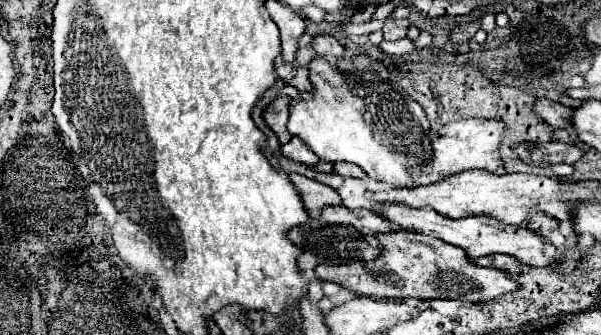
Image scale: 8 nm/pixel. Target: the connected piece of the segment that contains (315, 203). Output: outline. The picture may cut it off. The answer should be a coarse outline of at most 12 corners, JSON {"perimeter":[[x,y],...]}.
{"perimeter":[[290,174],[306,212],[342,204],[338,192],[316,180]]}

